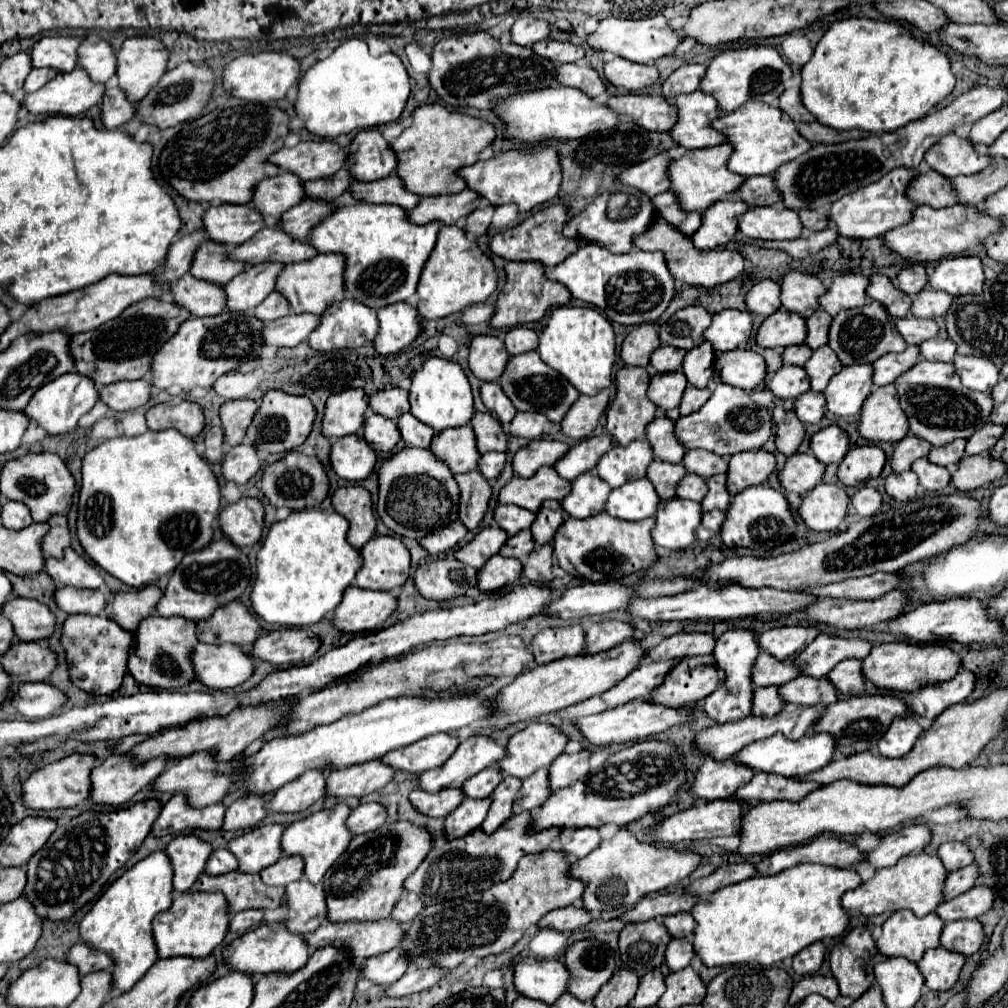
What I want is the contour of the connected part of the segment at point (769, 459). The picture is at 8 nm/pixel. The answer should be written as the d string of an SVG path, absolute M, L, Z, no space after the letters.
M764 449L760 451L744 451L730 457L728 467L728 491L730 495L738 495L746 487L752 485L768 485L768 477L776 471L774 453Z

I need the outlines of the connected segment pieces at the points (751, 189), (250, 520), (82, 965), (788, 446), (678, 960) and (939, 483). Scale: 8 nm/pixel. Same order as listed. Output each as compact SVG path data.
M748 177L736 191L734 195L742 199L748 207L756 205L778 205L780 203L780 193L776 191L776 185L772 177Z
M244 497L228 505L220 513L222 533L240 547L252 547L260 541L264 529L264 503L254 497Z
M76 943L70 947L70 951L66 953L66 963L78 967L80 977L94 971L102 971L102 969L110 971L112 967L112 959L108 959L106 955L100 955L100 951L92 951L84 943Z
M788 411L784 421L778 425L778 435L776 435L776 447L784 453L784 455L794 455L800 447L800 443L804 441L806 429L804 423L796 417L794 411Z
M672 939L672 943L668 943L666 965L670 967L670 971L680 971L680 969L688 967L694 957L696 957L696 949L694 949L692 941Z
M918 459L912 465L912 471L920 477L920 485L926 491L940 491L950 483L950 471L946 471L940 465L930 463L928 459Z

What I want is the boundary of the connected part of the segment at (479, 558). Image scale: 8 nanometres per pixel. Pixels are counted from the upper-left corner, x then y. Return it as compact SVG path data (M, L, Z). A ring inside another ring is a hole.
M500 527L482 529L470 543L460 547L454 555L458 561L482 569L490 557L494 557L502 545L508 541L508 533Z

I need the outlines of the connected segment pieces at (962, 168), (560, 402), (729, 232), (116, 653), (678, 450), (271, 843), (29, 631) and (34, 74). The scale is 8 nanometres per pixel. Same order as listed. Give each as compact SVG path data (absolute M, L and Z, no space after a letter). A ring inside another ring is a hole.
M954 133L932 145L926 151L924 159L930 169L938 171L948 179L956 175L974 175L990 163L990 157L984 155L984 151L976 151L972 143L968 143L968 139L960 139Z
M528 351L528 353L522 353L522 355L510 357L506 371L500 377L500 385L502 385L504 393L512 399L512 403L518 411L544 413L554 423L560 423L564 419L564 415L568 413L568 409L572 407L572 403L580 397L576 387L564 375L554 371L552 367L548 371L548 365L542 361L538 351ZM548 377L550 377L550 383L548 383Z
M720 199L702 213L700 229L692 235L692 243L698 249L716 249L732 241L736 233L736 219L744 215L744 203Z
M70 615L64 623L62 645L66 649L66 659L70 663L70 677L74 685L94 695L114 693L128 671L128 655L132 643L134 633L122 629L116 621L108 619L106 615Z
M666 415L656 417L646 429L646 437L652 443L656 459L668 461L668 463L682 461L686 449L674 435L674 421L672 419L668 419Z
M262 825L230 841L228 851L238 861L240 873L258 873L280 859L282 825Z
M12 597L2 613L12 621L14 631L22 641L44 641L56 629L54 613L36 599Z
M48 67L46 69L32 69L30 75L24 81L24 89L26 89L26 93L34 93L34 91L44 87L54 77L56 77L56 71L48 69Z

